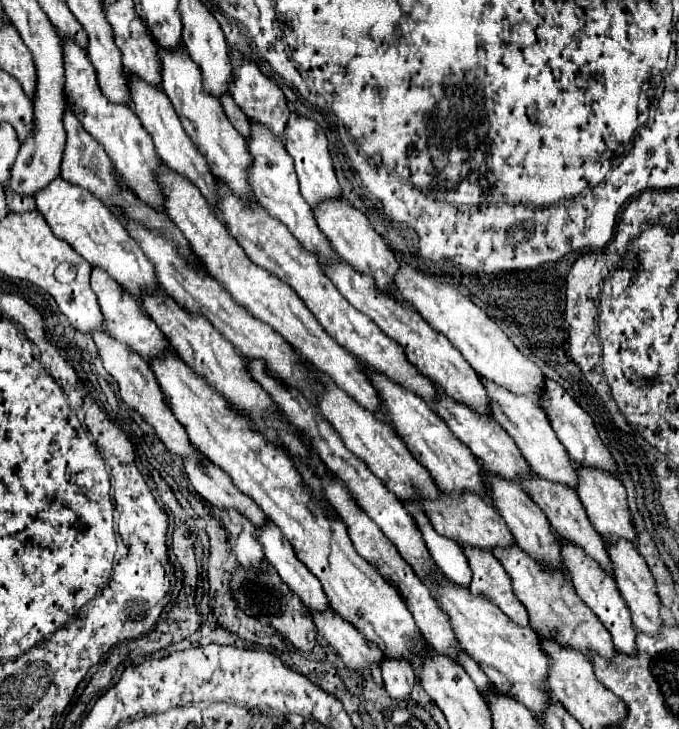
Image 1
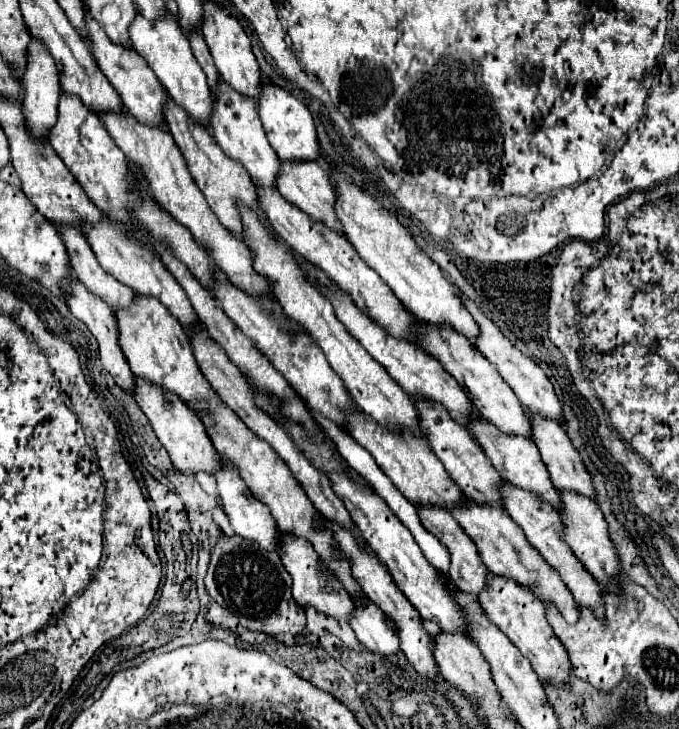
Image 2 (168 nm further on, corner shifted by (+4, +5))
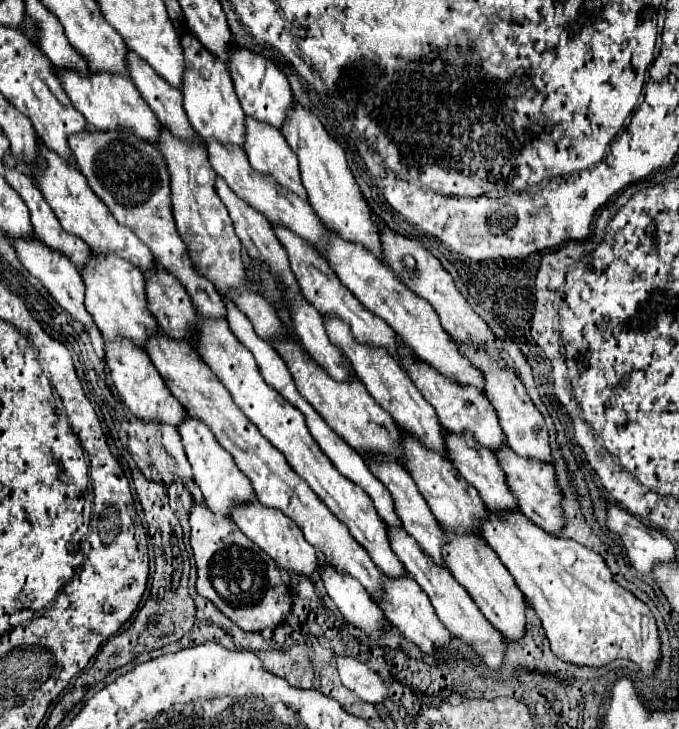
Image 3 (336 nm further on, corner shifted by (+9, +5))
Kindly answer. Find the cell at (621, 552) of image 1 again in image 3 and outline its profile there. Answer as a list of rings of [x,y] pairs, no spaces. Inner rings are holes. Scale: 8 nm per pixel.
[[[502,445],[496,451],[496,459],[498,459],[500,469],[504,471],[508,489],[514,493],[514,497],[518,501],[518,509],[532,523],[542,527],[544,531],[548,531],[548,533],[558,531],[564,525],[564,515],[562,515],[562,509],[560,509],[562,495],[560,495],[560,489],[556,485],[554,467],[546,465],[544,461],[532,461],[532,459],[526,459],[526,457],[518,457],[508,445]]]

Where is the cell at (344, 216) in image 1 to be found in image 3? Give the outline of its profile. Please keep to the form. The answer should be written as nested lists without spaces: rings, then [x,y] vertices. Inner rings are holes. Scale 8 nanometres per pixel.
[[[246,117],[244,151],[254,169],[270,173],[282,187],[306,199],[304,185],[298,177],[298,159],[278,129],[264,121]]]

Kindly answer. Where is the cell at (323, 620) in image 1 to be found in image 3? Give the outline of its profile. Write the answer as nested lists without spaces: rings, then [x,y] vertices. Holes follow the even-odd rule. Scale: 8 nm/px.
[[[256,499],[256,501],[248,501],[248,503],[234,507],[230,517],[240,527],[240,531],[246,537],[250,537],[250,541],[258,543],[258,547],[262,547],[284,571],[302,573],[306,577],[312,577],[312,573],[318,571],[316,549],[310,543],[306,543],[298,525],[294,525],[294,521],[286,519],[286,515],[282,515],[278,509],[270,509]]]

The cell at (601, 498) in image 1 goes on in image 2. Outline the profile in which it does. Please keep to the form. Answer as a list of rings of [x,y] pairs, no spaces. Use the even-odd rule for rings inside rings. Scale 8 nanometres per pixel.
[[[529,415],[529,417],[535,425],[535,439],[533,441],[535,441],[535,445],[539,445],[539,453],[543,455],[543,463],[547,465],[547,469],[551,473],[551,481],[555,481],[555,487],[559,491],[573,491],[577,495],[583,495],[583,497],[589,497],[595,501],[597,491],[593,487],[593,477],[587,471],[587,467],[583,465],[583,457],[573,447],[565,429],[555,425],[555,421],[543,421],[543,417],[533,417],[533,415]]]

